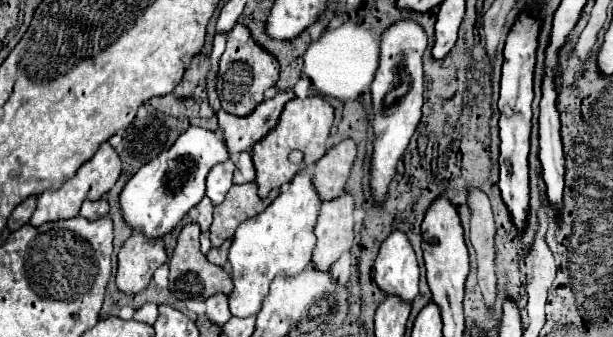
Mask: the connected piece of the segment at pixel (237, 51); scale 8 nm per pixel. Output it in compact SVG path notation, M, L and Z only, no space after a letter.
M236 24L226 36L226 50L220 58L216 92L222 102L222 110L234 116L248 116L262 100L264 92L278 80L278 62L266 50L256 46L244 24Z

